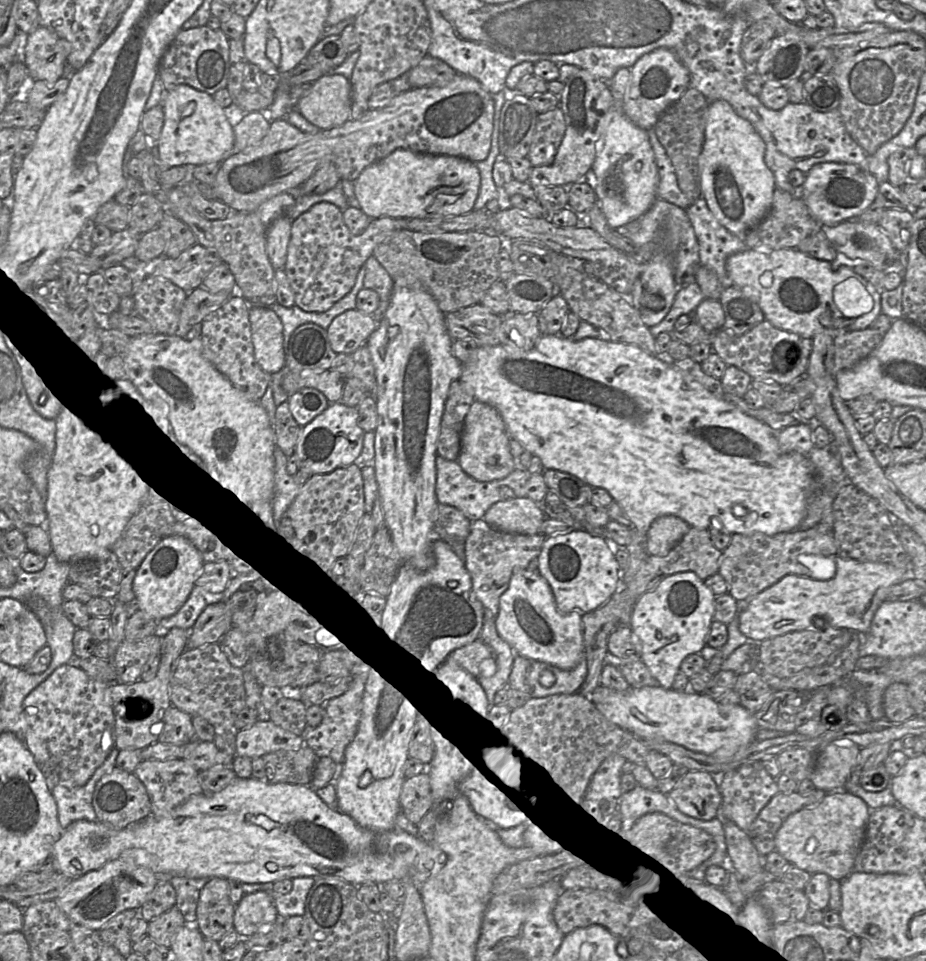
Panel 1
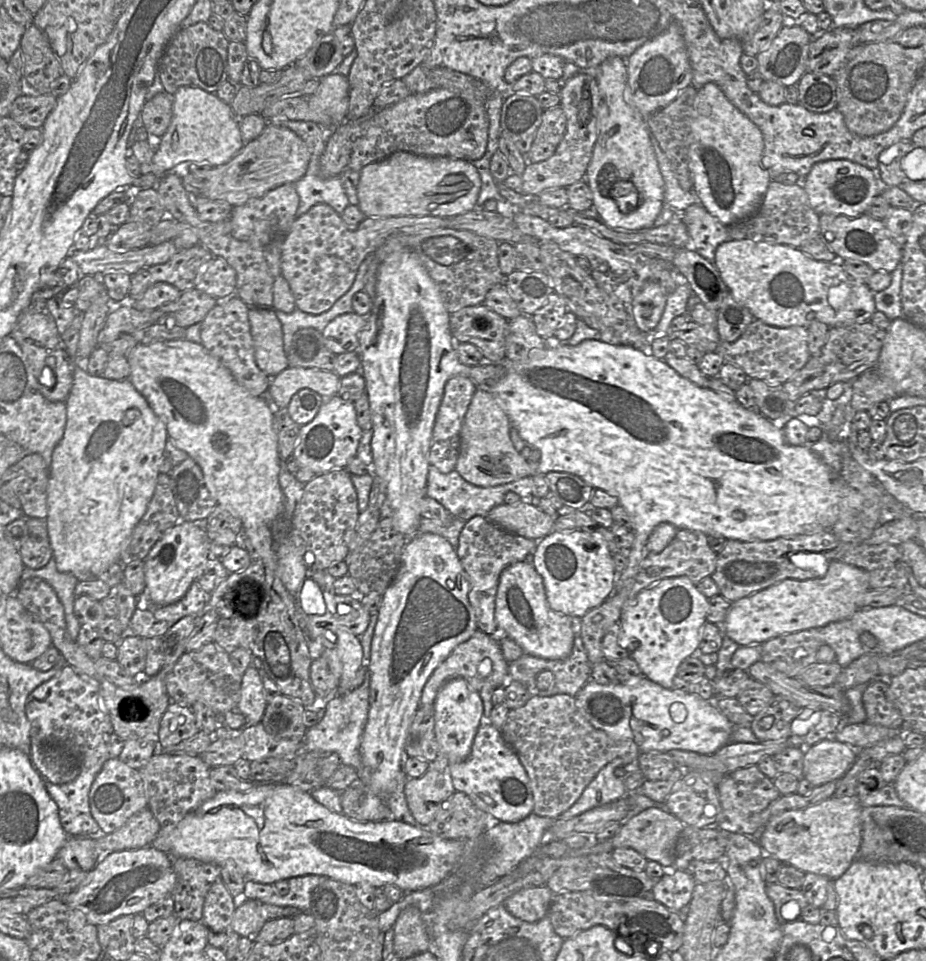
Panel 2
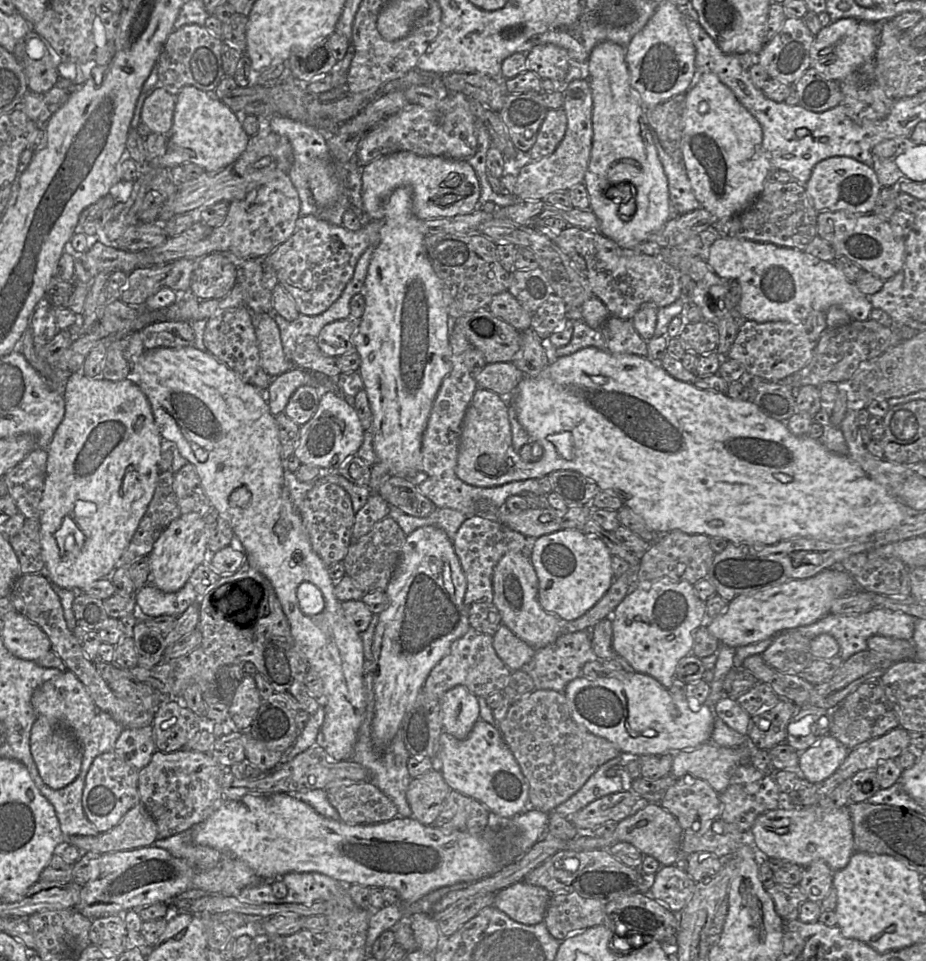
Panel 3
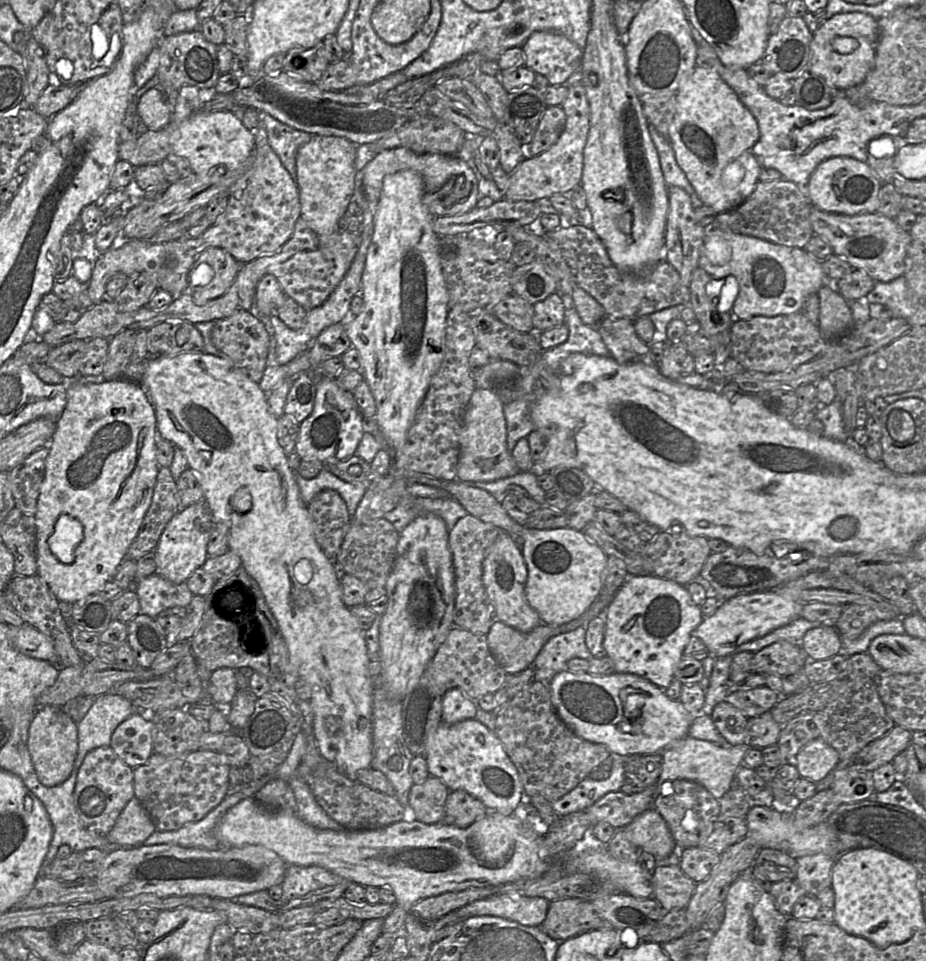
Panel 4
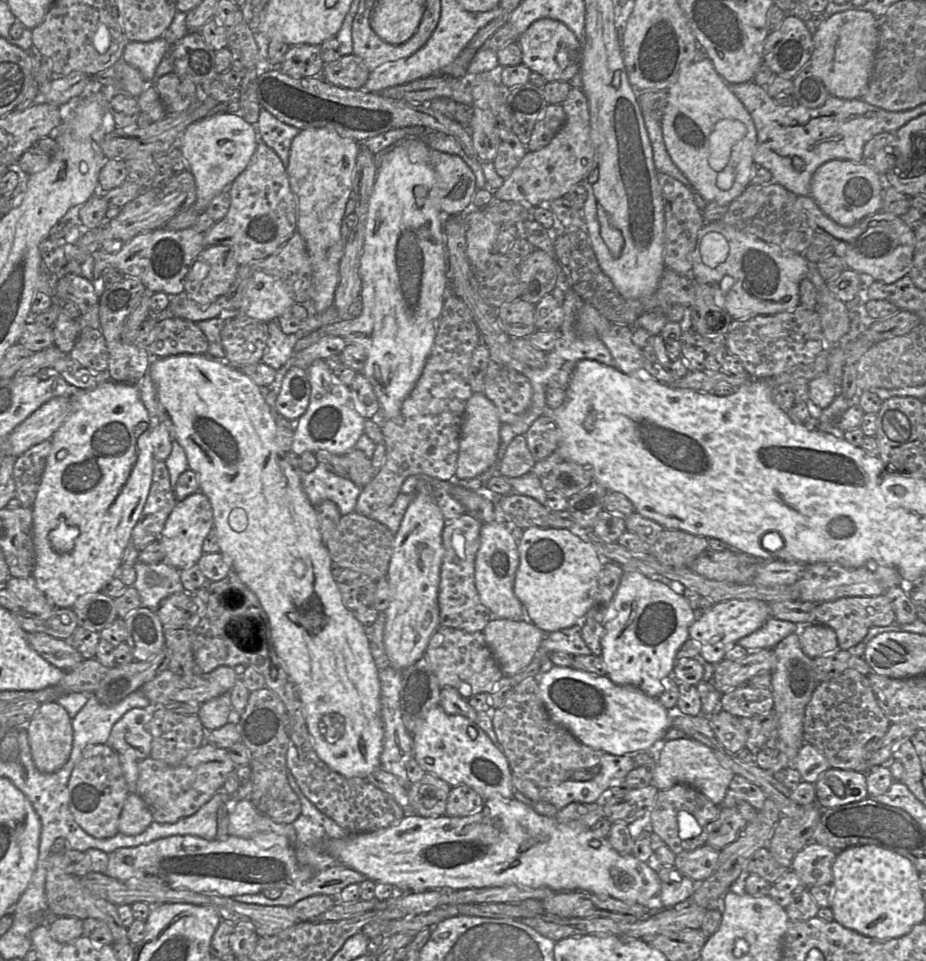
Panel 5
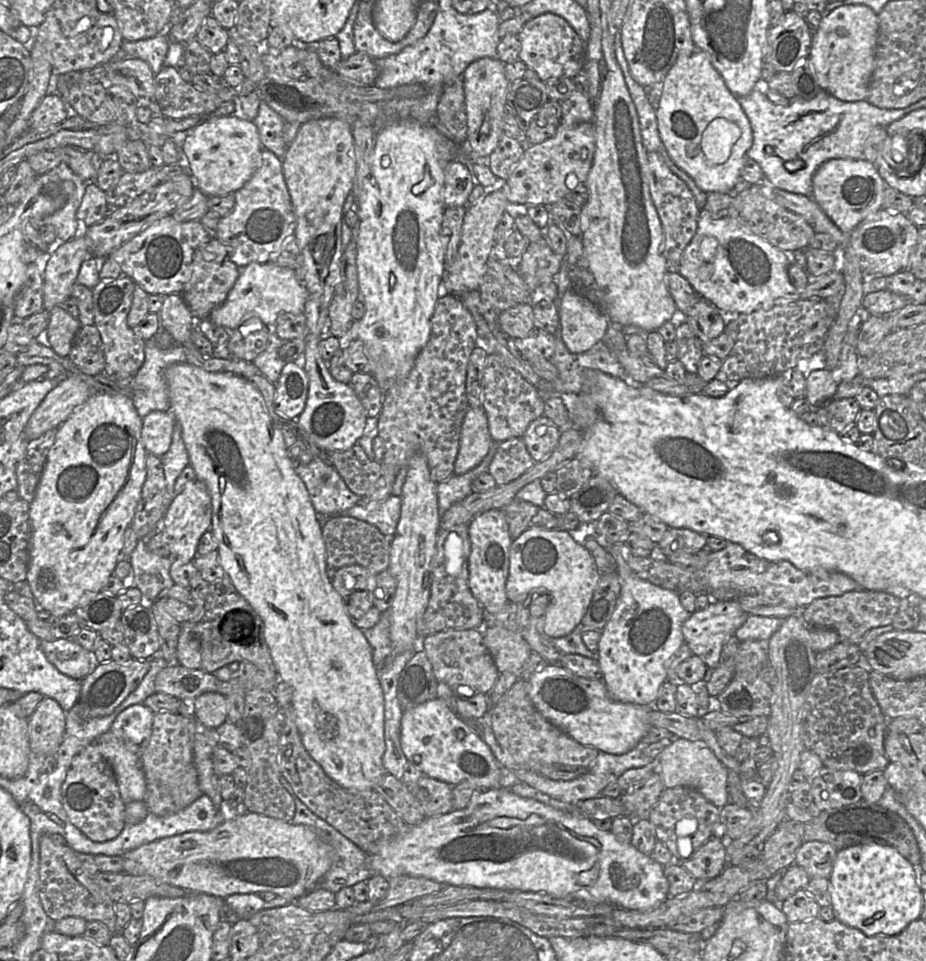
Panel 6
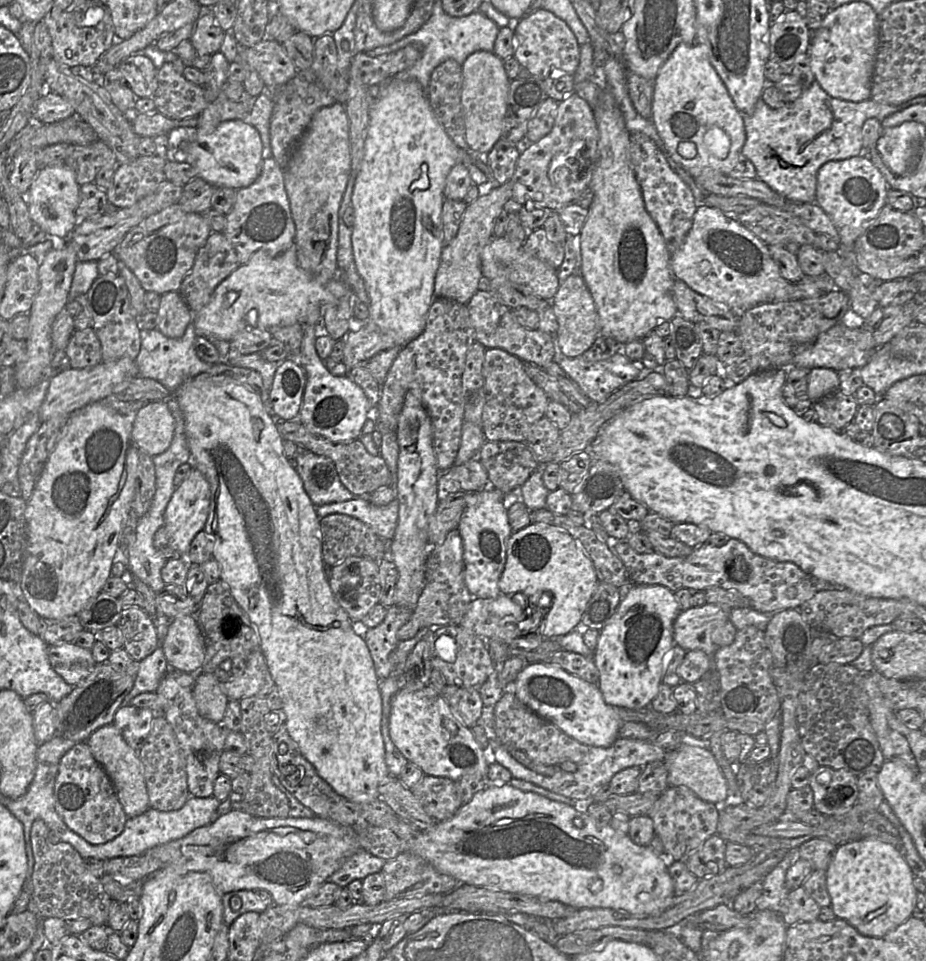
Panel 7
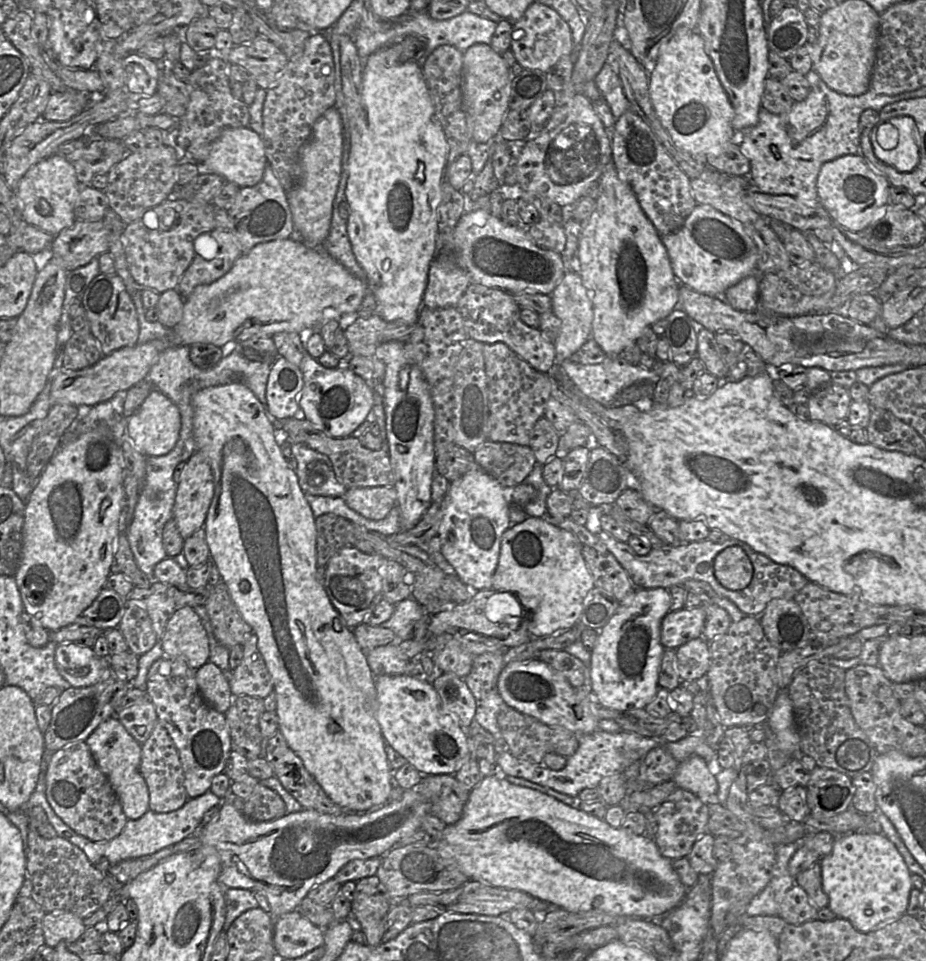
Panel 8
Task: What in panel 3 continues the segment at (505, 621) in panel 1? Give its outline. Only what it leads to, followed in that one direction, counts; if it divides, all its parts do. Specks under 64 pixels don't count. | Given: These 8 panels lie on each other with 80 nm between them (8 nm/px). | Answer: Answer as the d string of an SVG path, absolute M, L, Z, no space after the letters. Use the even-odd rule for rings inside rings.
M507 552L496 564L492 576L493 602L501 623L517 637L538 650L553 643L560 635L562 621L546 612L538 600L538 578L528 558L521 552Z

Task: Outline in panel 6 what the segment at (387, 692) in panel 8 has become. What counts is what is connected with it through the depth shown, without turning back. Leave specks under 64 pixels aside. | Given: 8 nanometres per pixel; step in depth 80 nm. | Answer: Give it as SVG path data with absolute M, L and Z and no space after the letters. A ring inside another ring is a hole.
M436 698L404 711L401 718L400 742L409 763L415 765L424 776L429 776L455 786L462 781L474 783L481 789L499 786L499 769L490 748L455 711Z

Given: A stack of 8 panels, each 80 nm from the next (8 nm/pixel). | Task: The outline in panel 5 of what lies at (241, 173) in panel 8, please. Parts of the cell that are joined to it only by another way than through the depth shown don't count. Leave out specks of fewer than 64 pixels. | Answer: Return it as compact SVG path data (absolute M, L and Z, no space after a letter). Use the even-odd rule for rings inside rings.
M227 112L206 117L190 124L178 139L178 148L187 163L187 169L194 177L196 184L196 201L193 207L203 213L212 198L220 192L227 190L229 185L248 166L257 146L257 130L254 125L246 122L237 114Z

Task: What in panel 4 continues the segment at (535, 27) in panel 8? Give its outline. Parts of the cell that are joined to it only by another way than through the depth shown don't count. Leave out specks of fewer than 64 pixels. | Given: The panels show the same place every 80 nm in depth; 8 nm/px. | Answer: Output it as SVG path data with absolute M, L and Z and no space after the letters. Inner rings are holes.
M536 31L523 44L525 67L543 75L550 85L565 85L568 78L581 68L583 50L566 36L551 31Z

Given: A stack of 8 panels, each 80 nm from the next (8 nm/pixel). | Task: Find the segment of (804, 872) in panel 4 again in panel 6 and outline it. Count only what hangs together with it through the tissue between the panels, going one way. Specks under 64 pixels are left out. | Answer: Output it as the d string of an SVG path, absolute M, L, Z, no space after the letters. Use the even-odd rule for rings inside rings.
M807 841L797 850L794 863L804 868L810 878L829 879L837 852L828 843Z

